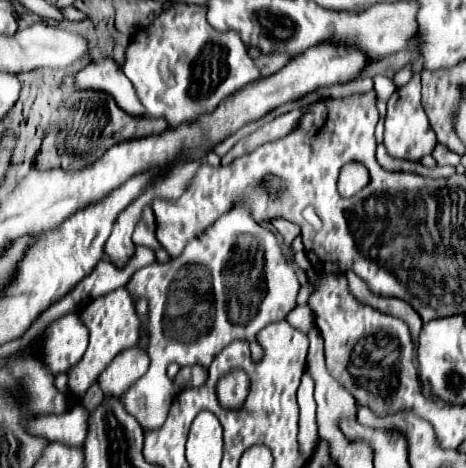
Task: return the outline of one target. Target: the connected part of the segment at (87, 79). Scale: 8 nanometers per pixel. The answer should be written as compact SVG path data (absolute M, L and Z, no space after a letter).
M103 58L101 62L89 62L77 74L73 74L73 82L77 88L105 90L125 112L131 112L133 116L143 116L143 106L139 104L133 84L111 58Z

